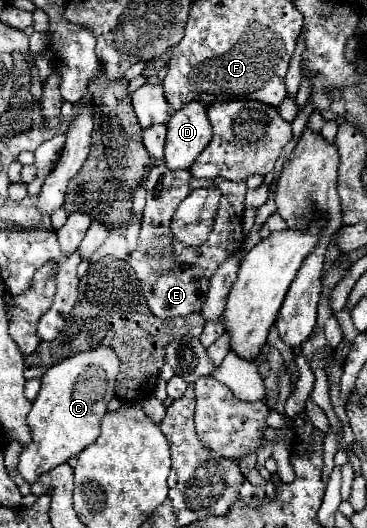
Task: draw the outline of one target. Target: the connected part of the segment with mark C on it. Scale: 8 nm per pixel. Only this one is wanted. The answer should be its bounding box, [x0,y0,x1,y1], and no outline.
[18,346,120,484]

